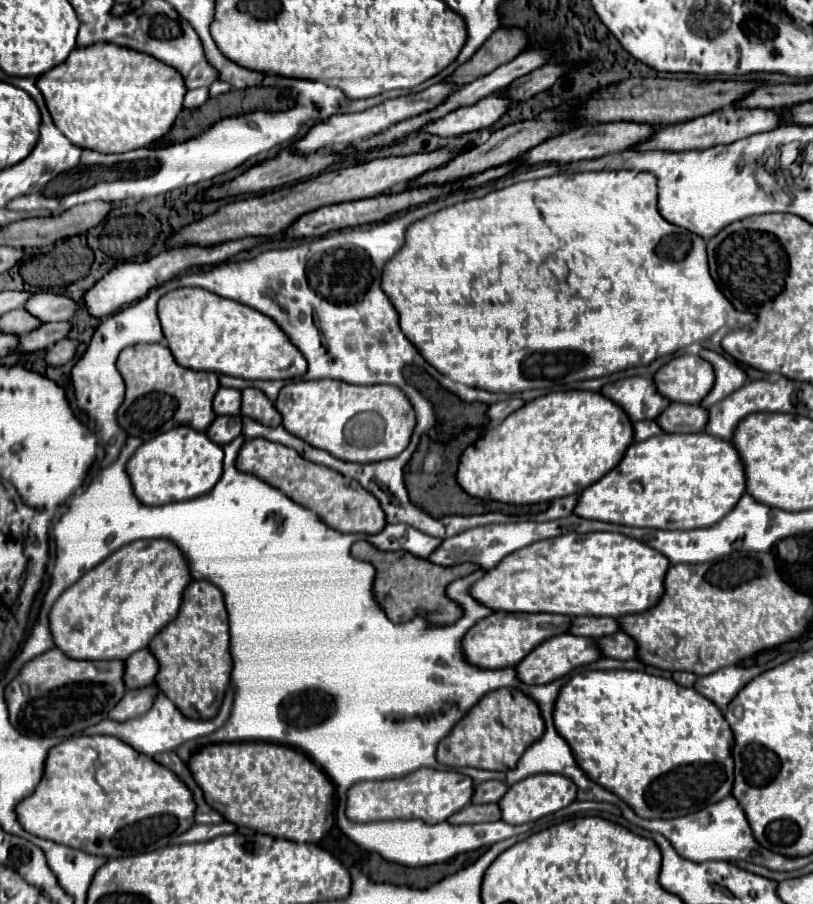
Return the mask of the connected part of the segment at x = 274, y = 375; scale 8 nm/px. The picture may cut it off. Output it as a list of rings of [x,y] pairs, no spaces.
[[[182,287],[158,301],[158,319],[178,365],[242,379],[296,379],[306,373],[306,359],[282,329],[266,315],[206,289]]]

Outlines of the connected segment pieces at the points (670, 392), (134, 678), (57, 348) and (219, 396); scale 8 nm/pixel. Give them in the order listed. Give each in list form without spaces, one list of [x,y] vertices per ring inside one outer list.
[[[680,355],[662,365],[654,377],[656,391],[672,403],[700,403],[714,385],[714,371],[698,355]]]
[[[148,649],[134,653],[134,657],[130,657],[130,661],[126,661],[124,665],[126,665],[126,669],[124,669],[126,689],[148,687],[158,673],[158,663],[156,663],[154,655],[148,653]]]
[[[62,339],[58,341],[56,345],[52,345],[46,355],[44,355],[44,361],[52,367],[60,367],[64,363],[68,363],[72,357],[74,357],[74,349],[76,349],[76,341],[70,341],[70,339]]]
[[[220,387],[212,401],[214,413],[216,415],[238,415],[238,397],[240,397],[240,391]]]

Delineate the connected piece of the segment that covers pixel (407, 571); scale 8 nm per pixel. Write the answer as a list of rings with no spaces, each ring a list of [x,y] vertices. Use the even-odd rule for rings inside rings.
[[[356,541],[352,545],[350,553],[352,553],[352,557],[374,565],[374,569],[376,569],[374,599],[392,623],[402,623],[402,621],[410,621],[414,617],[422,617],[432,625],[450,625],[462,617],[462,609],[446,597],[444,589],[456,577],[464,577],[470,571],[478,569],[478,565],[464,563],[464,565],[456,565],[456,567],[442,567],[442,565],[434,565],[426,559],[414,557],[410,553],[378,551],[368,541]]]

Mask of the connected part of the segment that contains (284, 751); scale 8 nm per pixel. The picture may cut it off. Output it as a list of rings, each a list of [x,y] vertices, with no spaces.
[[[260,741],[216,743],[196,751],[186,765],[194,781],[204,791],[206,803],[214,811],[218,811],[228,823],[266,833],[270,837],[290,839],[296,843],[318,843],[334,825],[334,819],[328,819],[330,805],[334,803],[334,785],[322,773],[322,769],[318,769],[304,753],[298,753],[296,749]]]

